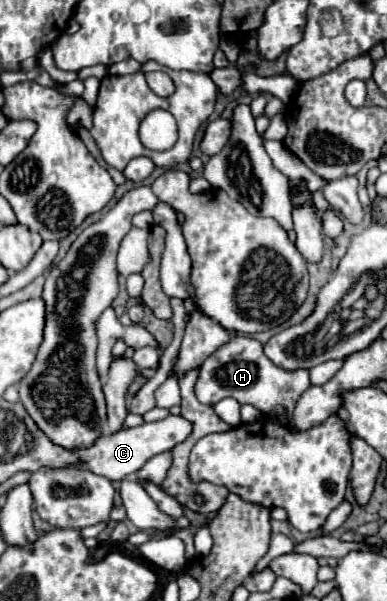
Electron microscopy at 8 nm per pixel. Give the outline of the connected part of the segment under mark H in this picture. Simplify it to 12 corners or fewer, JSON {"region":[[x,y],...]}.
{"region":[[233,336],[201,364],[195,394],[231,396],[289,422],[311,386],[249,336]]}

